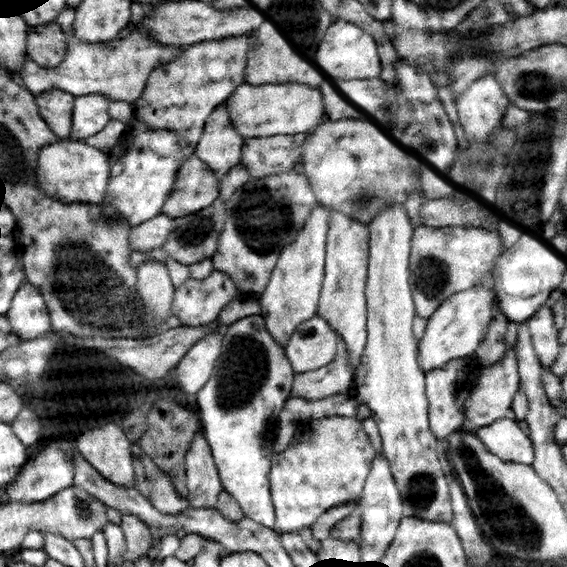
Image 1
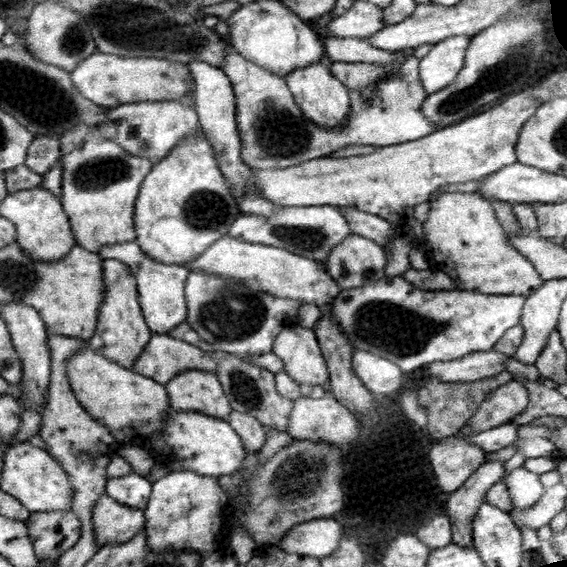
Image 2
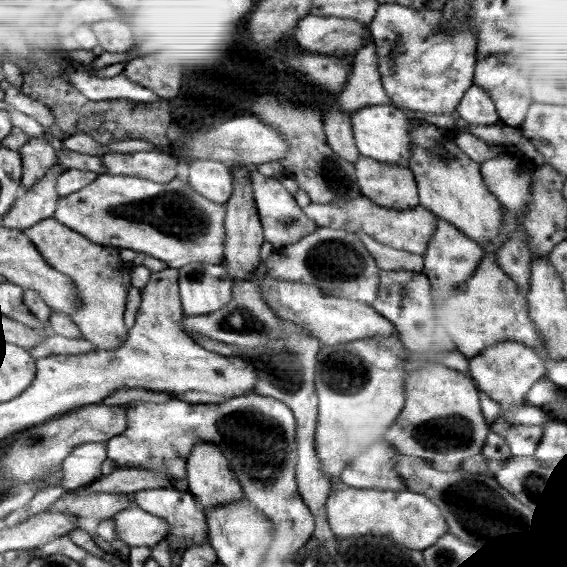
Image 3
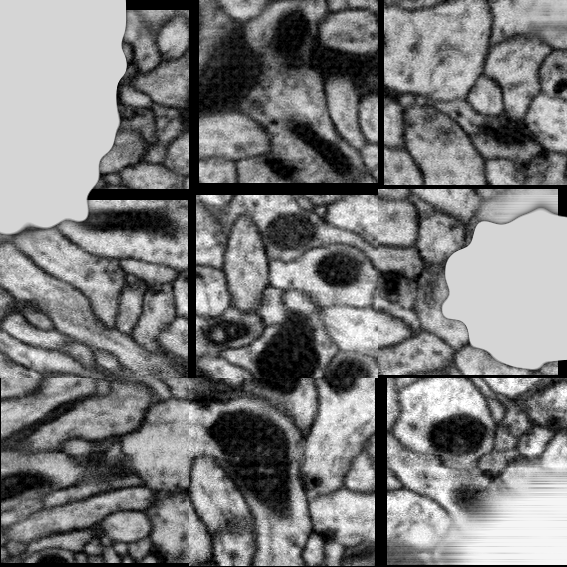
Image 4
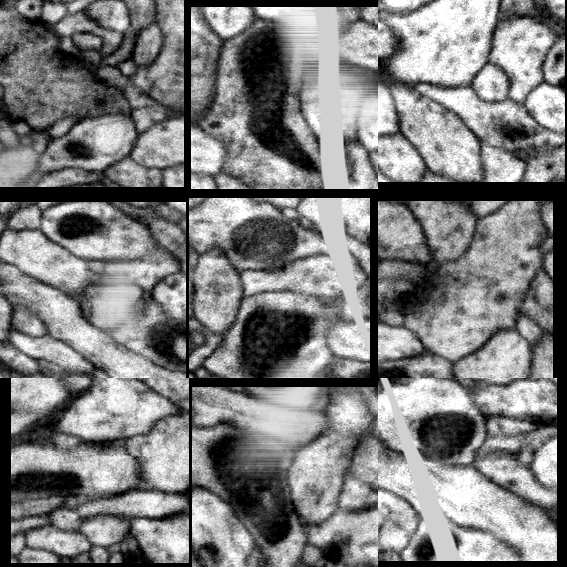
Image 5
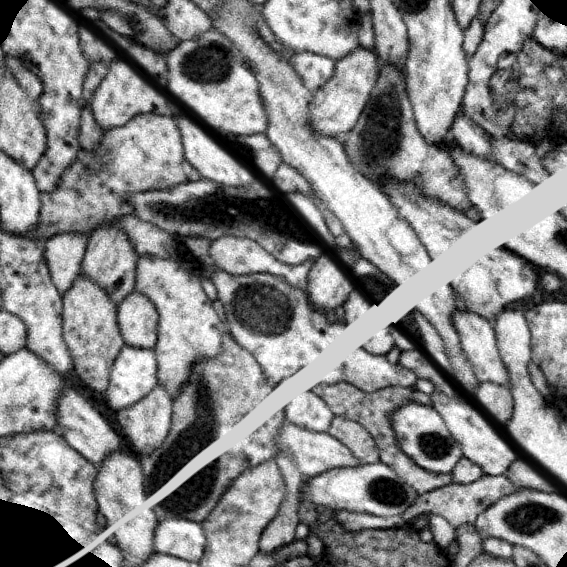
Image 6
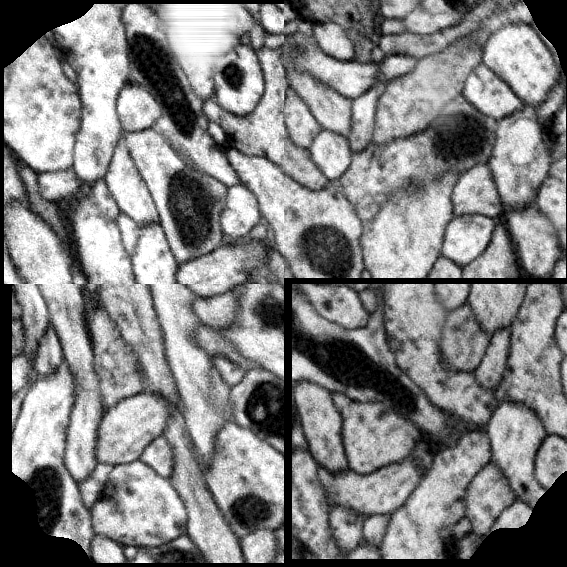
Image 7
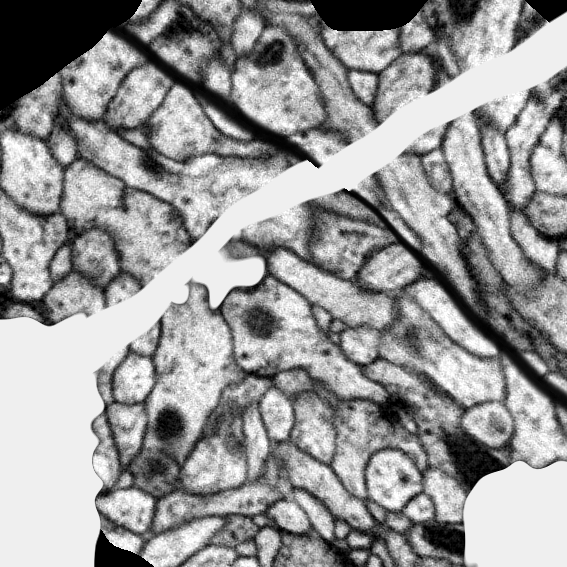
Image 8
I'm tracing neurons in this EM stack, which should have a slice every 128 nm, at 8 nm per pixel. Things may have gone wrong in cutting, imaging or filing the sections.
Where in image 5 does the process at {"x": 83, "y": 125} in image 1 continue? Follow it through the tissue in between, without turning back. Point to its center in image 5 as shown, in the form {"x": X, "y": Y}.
{"x": 492, "y": 83}

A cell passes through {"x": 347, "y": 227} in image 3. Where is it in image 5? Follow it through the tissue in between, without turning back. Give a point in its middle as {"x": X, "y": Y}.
{"x": 390, "y": 229}

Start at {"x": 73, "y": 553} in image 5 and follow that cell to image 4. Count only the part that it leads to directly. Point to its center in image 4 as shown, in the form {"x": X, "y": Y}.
{"x": 75, "y": 541}

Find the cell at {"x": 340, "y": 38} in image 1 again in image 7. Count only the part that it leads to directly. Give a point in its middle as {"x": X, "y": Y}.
{"x": 382, "y": 493}

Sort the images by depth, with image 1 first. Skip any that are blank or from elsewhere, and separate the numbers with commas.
1, 2, 3, 4, 5, 6, 7, 8

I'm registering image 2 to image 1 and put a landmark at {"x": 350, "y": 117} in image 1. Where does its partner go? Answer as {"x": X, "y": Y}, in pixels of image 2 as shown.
{"x": 125, "y": 230}

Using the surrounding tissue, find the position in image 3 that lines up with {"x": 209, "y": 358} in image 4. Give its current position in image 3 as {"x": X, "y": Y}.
{"x": 203, "y": 353}

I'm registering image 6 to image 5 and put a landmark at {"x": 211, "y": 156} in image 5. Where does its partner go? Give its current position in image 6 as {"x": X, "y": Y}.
{"x": 278, "y": 428}

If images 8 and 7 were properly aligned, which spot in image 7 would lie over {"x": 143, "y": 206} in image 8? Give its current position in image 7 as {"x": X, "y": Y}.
{"x": 421, "y": 367}

